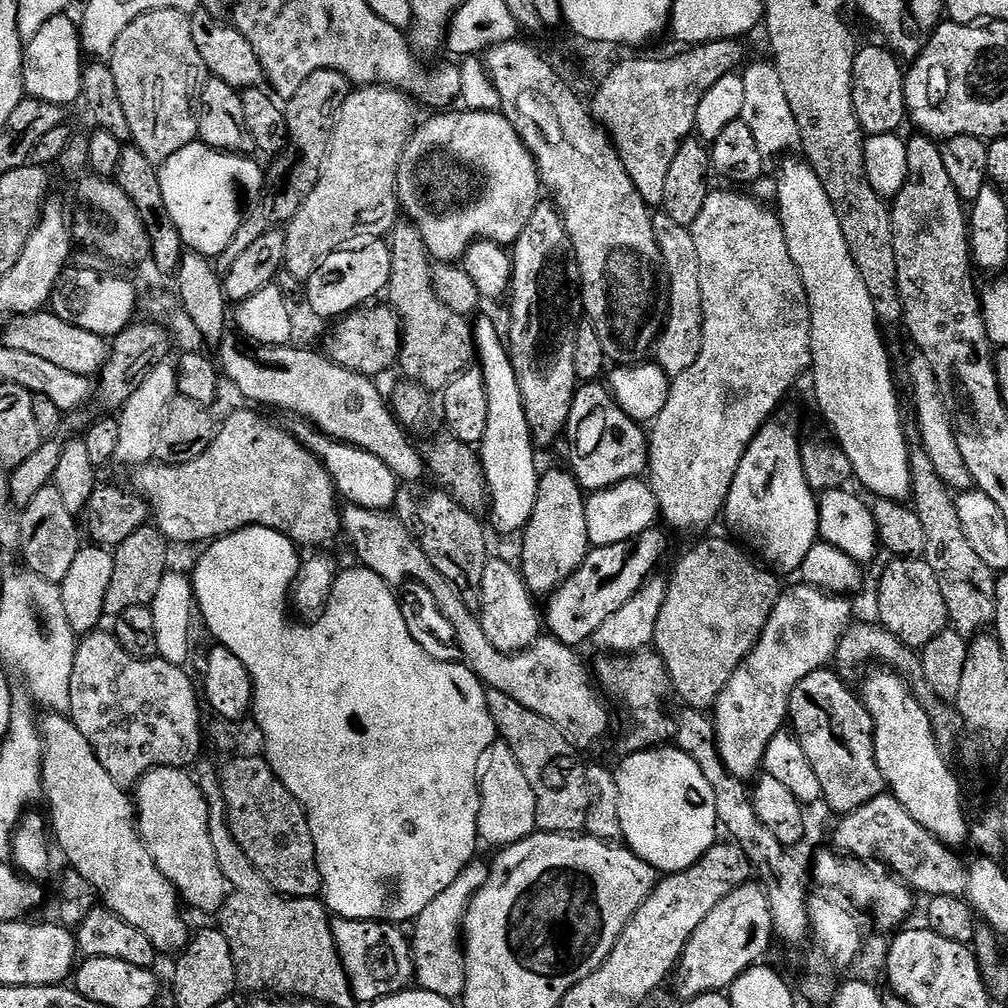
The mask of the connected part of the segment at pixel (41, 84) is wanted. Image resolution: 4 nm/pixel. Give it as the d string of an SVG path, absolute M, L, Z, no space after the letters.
M71 15L52 16L27 41L24 53L24 90L31 99L69 106L81 99L82 49L80 30Z

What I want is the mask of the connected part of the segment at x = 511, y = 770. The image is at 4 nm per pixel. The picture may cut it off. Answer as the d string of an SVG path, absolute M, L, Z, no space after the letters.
M503 742L491 744L482 754L480 771L478 773L480 790L480 809L478 810L478 826L476 835L481 841L493 844L493 849L499 850L525 840L537 831L536 803L534 792L526 782L526 774L514 758L510 746Z

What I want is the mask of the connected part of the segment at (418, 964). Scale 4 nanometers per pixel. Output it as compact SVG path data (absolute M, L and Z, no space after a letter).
M480 858L473 859L466 865L462 874L422 910L422 914L414 921L416 929L410 932L410 959L414 969L414 980L425 992L433 992L438 996L449 998L457 995L458 985L462 980L461 953L458 951L458 929L464 919L464 912L468 909L469 902L482 890L488 877L489 865L483 864Z

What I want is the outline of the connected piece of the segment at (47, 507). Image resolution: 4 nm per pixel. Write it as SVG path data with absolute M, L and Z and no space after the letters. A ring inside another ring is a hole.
M54 486L39 488L34 495L27 497L24 513L19 513L20 542L18 552L24 555L24 564L36 576L49 580L58 586L70 571L70 565L80 553L82 532L77 517L62 502L62 494ZM76 524L77 528L76 529ZM80 531L80 532L79 532Z

